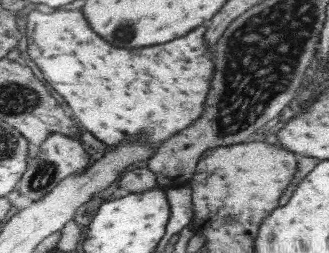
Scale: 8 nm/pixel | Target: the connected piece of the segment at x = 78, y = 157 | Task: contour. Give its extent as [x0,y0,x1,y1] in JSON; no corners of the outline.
[17,134,93,201]

